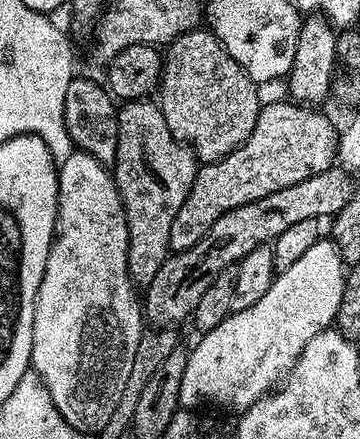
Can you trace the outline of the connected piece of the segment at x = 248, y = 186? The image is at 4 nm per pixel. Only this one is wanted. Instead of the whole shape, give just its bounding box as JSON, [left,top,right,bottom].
[168,99,338,251]

